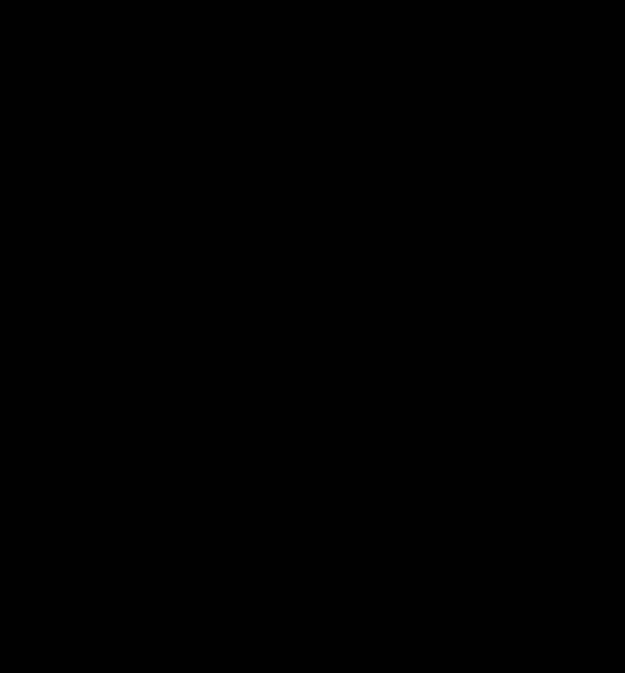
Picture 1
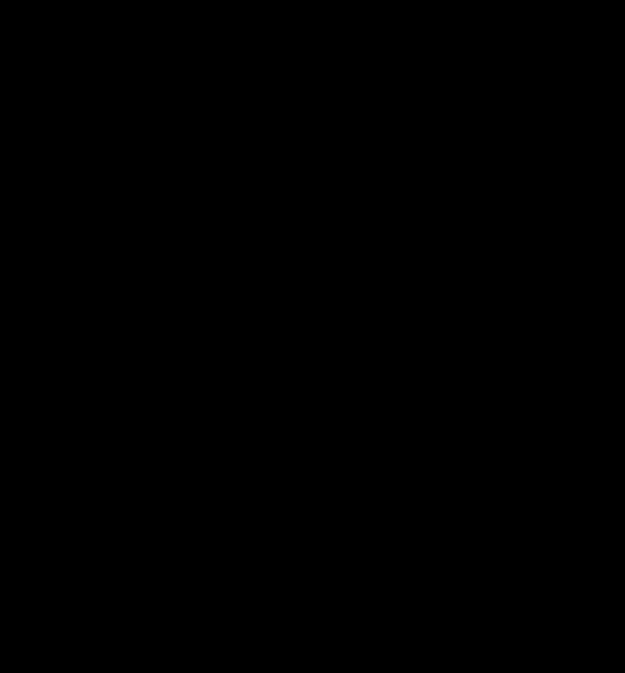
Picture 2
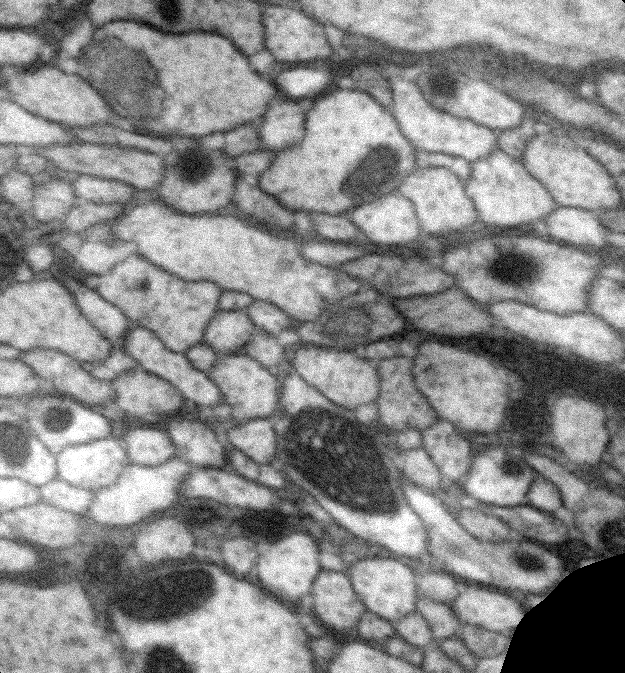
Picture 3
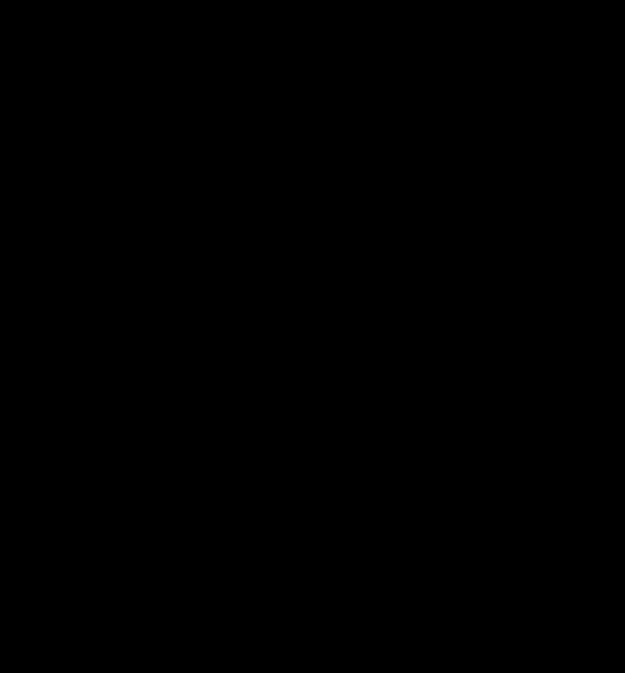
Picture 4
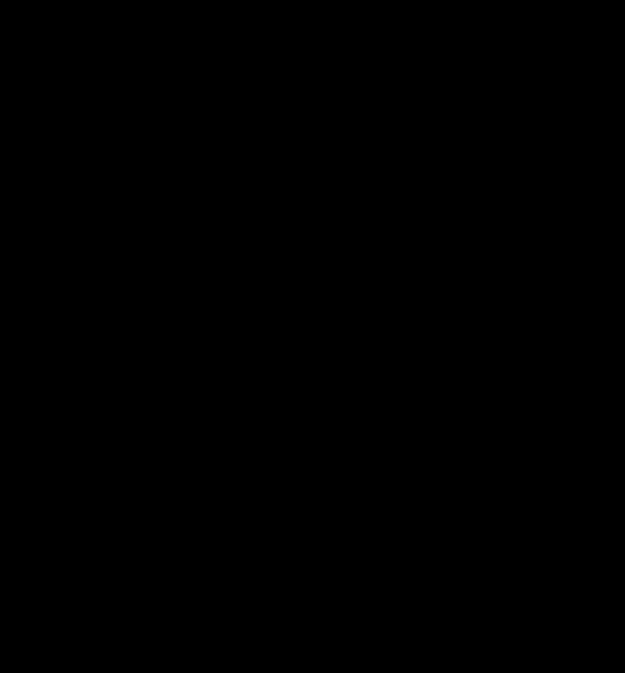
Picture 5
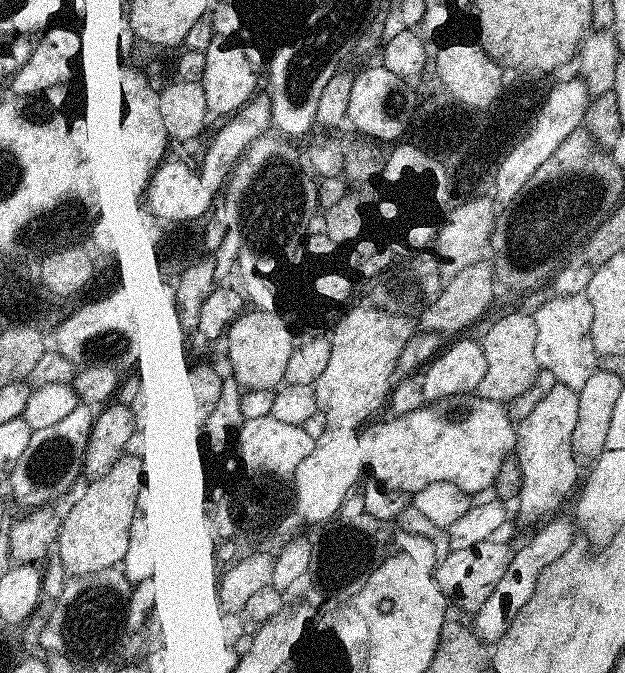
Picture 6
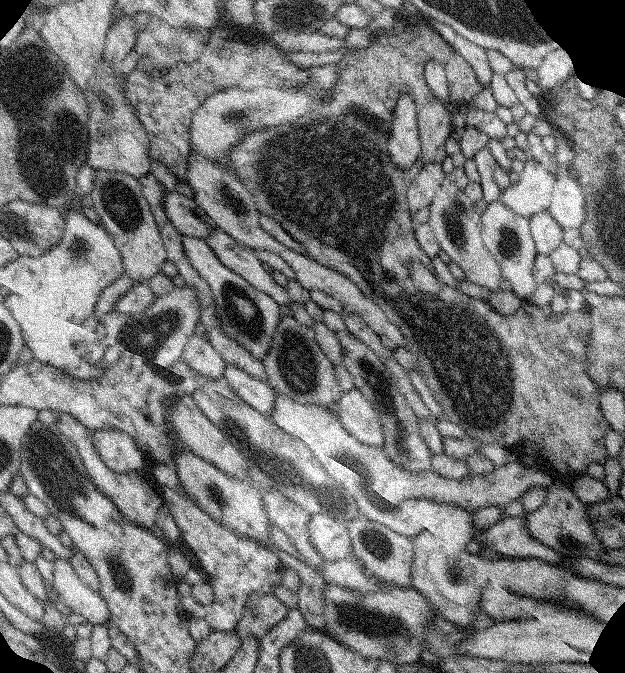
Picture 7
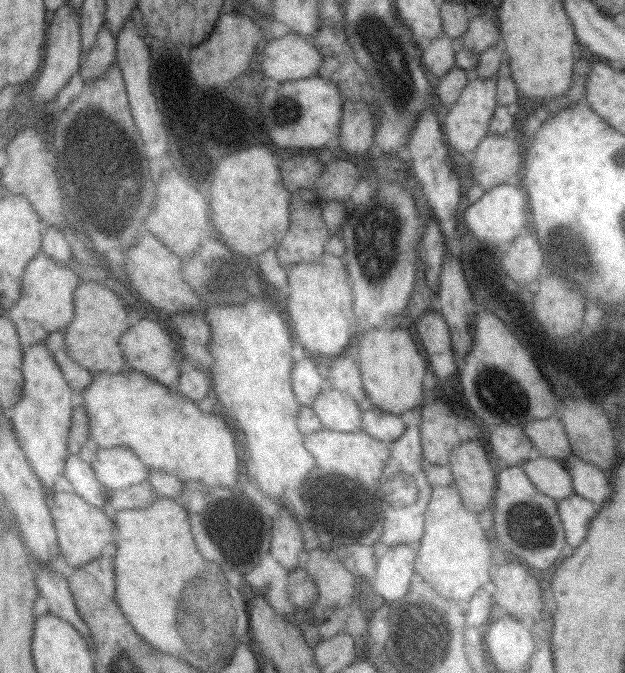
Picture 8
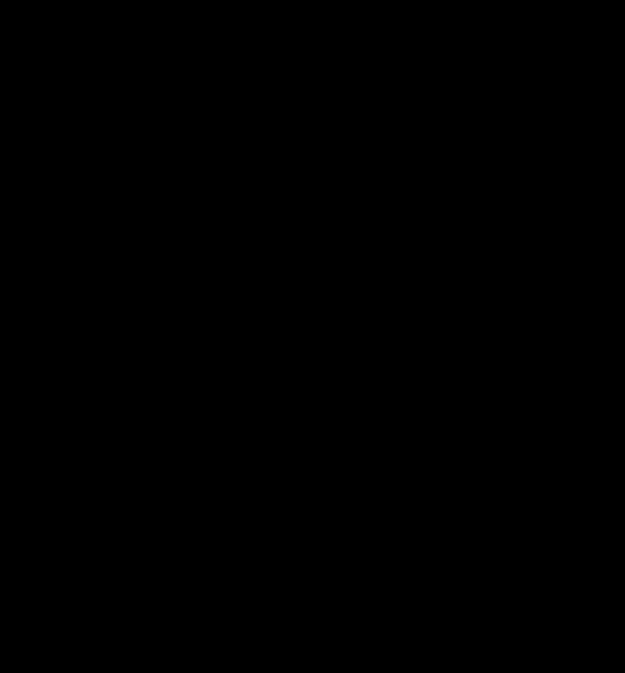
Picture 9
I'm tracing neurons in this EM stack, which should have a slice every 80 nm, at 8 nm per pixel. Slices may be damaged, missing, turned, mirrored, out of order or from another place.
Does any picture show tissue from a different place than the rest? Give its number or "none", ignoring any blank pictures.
7

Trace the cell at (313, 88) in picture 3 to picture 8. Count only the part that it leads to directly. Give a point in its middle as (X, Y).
(78, 473)

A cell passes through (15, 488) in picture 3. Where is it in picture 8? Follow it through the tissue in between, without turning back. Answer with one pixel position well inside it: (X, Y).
(588, 483)

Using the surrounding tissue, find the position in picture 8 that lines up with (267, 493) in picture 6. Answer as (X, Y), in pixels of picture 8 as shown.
(344, 500)

